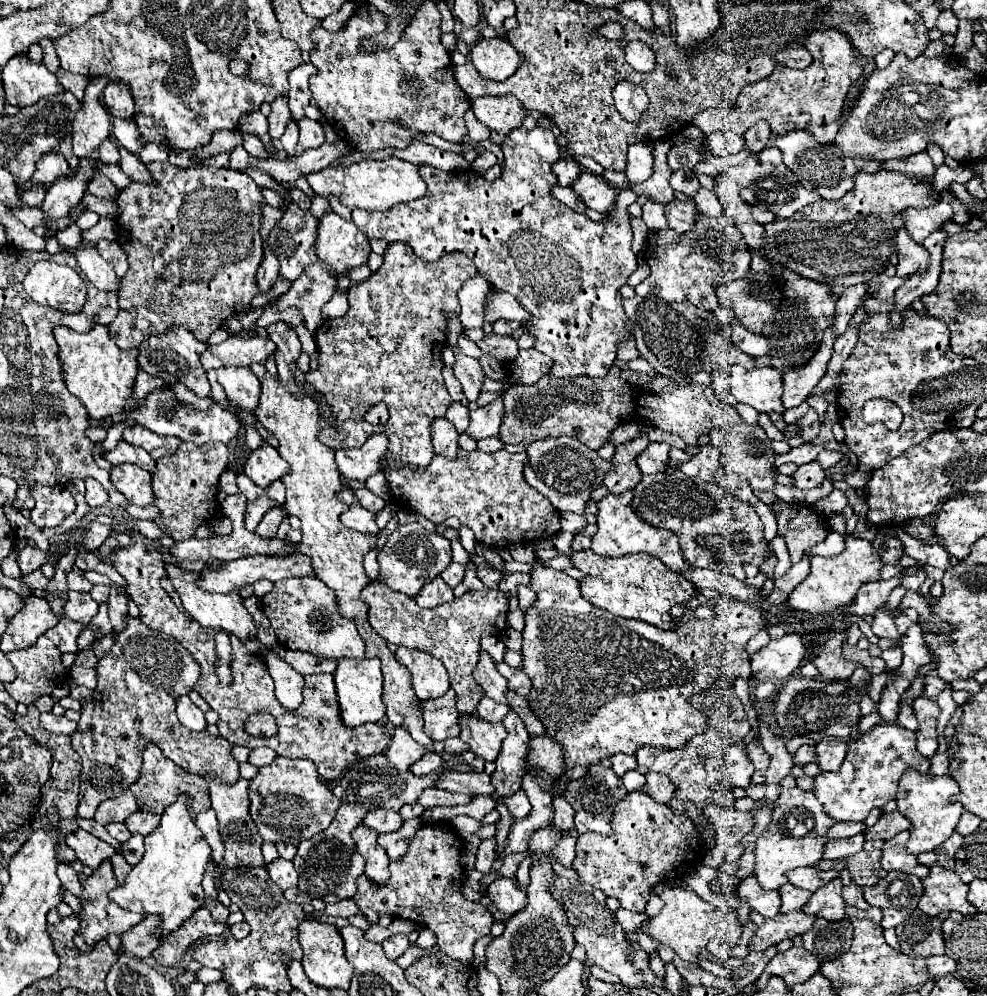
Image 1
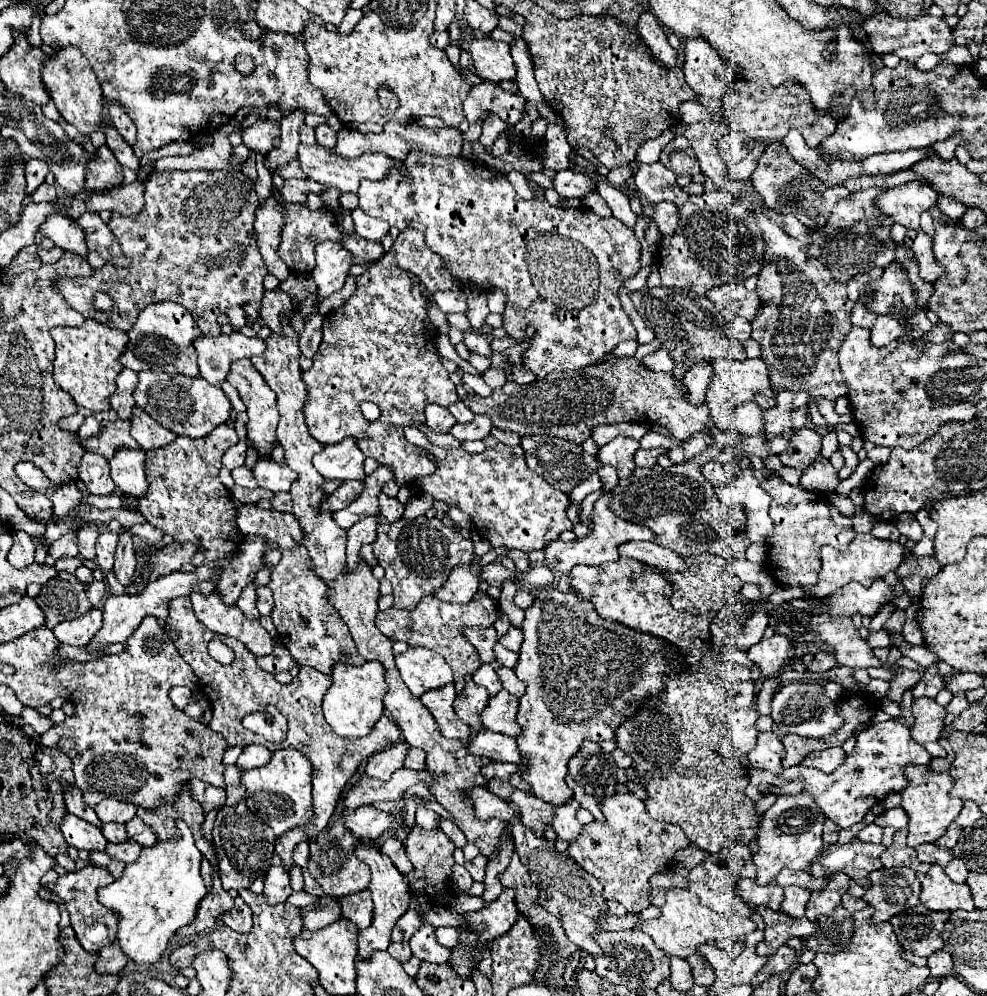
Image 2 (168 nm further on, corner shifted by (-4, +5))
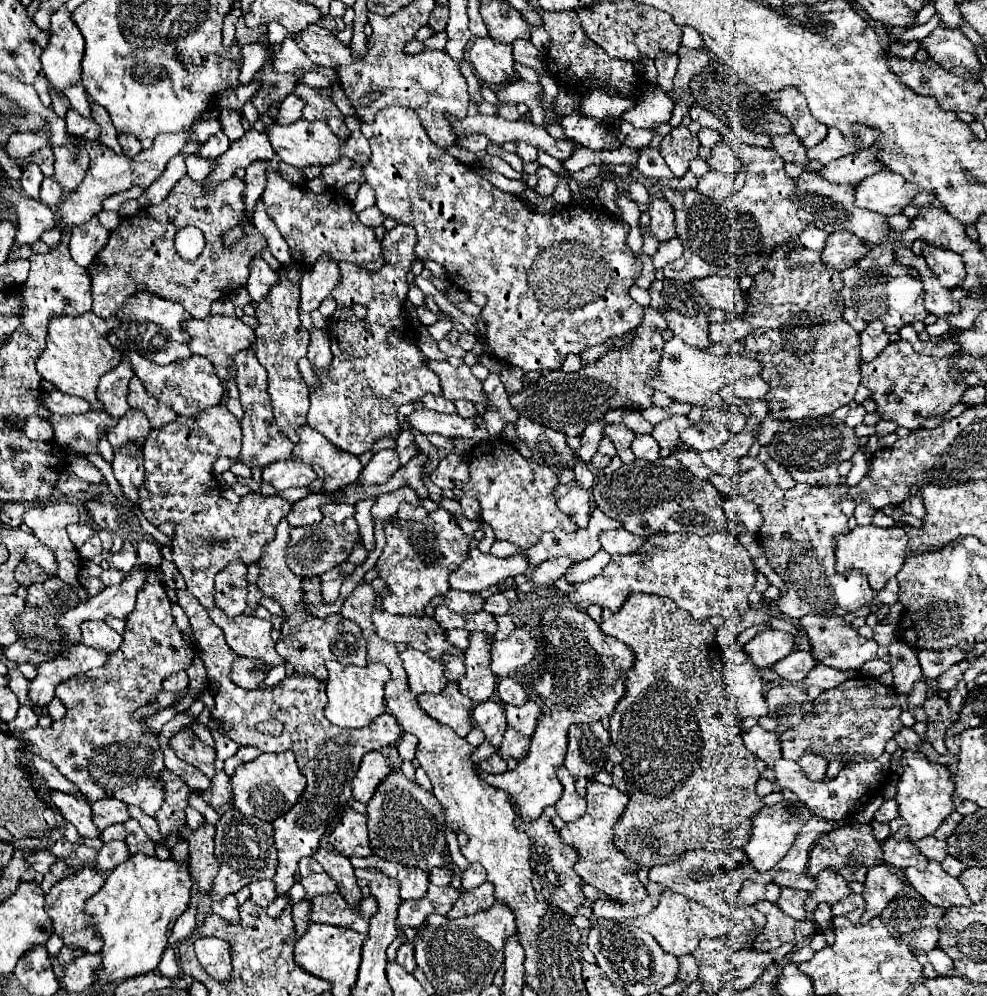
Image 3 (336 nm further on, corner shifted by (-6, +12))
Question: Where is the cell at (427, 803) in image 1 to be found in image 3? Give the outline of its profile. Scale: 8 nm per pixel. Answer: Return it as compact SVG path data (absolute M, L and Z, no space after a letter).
M516 814L514 823L517 828L520 827L522 832L528 834L530 844L532 844L530 846L530 868L532 868L532 888L534 888L536 898L546 904L562 908L570 916L576 916L578 906L584 898L580 890L582 880L574 872L574 864L578 860L576 850L572 846L566 846L562 840L558 840L558 832L546 814L526 824L523 824L521 818Z

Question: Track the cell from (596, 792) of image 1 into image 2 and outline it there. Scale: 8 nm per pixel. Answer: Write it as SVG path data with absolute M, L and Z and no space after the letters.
M584 743L582 751L568 763L566 783L574 793L574 799L588 809L596 821L604 821L600 805L604 799L616 793L616 763L602 751L598 743Z

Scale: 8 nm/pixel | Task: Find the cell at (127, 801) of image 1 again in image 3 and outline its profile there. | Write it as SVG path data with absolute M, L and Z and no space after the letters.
M112 798L94 802L92 812L94 812L94 824L98 830L104 830L110 824L124 824L130 818L126 804L120 800L112 800Z

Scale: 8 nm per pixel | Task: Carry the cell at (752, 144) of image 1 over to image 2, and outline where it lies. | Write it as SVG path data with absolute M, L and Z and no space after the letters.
M756 141L746 159L742 159L742 161L728 173L728 177L732 177L732 179L744 179L744 181L750 179L750 175L752 175L752 171L754 171L754 167L756 167L758 159L760 159L765 147L766 145L764 143Z

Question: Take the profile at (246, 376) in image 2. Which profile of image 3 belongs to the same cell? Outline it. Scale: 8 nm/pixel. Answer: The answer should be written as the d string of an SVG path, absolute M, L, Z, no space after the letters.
M252 348L236 354L236 382L238 382L238 390L240 390L240 404L244 410L244 418L242 418L244 444L242 444L242 452L238 456L239 461L244 462L250 468L264 468L278 460L292 460L294 444L288 440L288 436L284 432L280 432L280 428L274 420L274 414L270 408L270 396L266 392L266 372L264 372L262 364L258 362Z

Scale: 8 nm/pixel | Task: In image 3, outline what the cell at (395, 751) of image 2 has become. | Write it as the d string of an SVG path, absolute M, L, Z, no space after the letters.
M368 752L368 756L364 756L364 760L356 772L356 778L352 780L354 800L360 800L366 804L374 796L380 780L384 776L388 776L388 772L390 772L388 758L382 752Z

